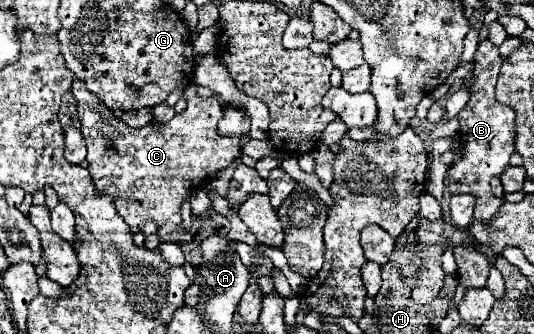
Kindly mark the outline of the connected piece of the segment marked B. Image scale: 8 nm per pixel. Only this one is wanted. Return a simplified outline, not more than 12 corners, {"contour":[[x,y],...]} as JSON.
{"contour":[[477,45],[449,191],[475,195],[477,221],[501,199],[489,181],[515,153],[515,113],[495,99],[503,57]]}

